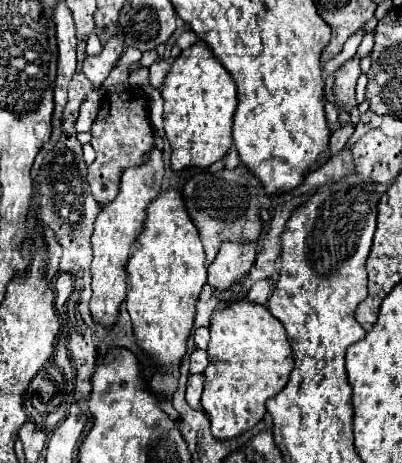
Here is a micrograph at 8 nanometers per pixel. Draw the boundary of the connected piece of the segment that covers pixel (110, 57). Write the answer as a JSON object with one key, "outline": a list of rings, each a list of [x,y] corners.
{"outline":[[[118,22],[118,34],[112,36],[106,44],[104,50],[96,56],[86,56],[82,72],[84,76],[92,82],[94,88],[100,88],[104,84],[104,80],[108,78],[110,70],[114,68],[114,64],[120,60],[124,52],[124,38],[122,38],[122,22]]]}

